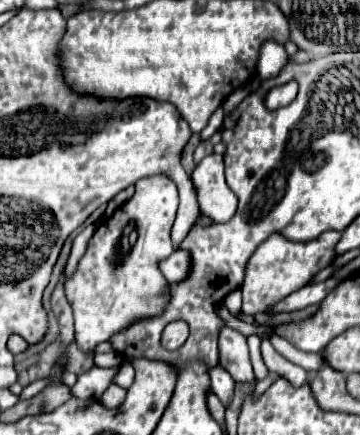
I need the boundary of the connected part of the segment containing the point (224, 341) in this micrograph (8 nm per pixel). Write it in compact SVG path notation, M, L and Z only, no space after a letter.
M230 327L220 329L218 339L218 351L220 351L220 363L230 371L234 381L252 381L252 365L248 357L248 345L246 337Z

